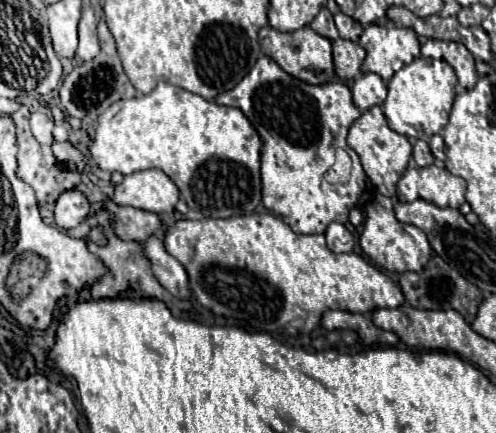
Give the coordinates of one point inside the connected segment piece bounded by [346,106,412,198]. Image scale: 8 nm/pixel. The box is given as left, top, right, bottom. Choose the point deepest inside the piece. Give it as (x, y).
(385, 154)

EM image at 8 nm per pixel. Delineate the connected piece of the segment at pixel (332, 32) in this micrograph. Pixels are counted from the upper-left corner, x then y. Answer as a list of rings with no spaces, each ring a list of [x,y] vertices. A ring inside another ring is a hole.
[[[322,8],[320,14],[312,20],[310,26],[312,26],[312,30],[318,32],[320,36],[330,38],[330,40],[338,40],[338,30],[336,30],[336,26],[334,26],[334,18],[332,18],[332,14],[330,14],[328,8]]]

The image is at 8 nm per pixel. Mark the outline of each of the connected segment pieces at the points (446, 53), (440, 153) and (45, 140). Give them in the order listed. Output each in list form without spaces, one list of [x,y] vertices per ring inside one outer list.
[[[440,42],[440,56],[454,68],[460,86],[464,88],[474,88],[474,84],[478,82],[478,74],[474,68],[474,56],[468,52],[468,48],[460,42]]]
[[[436,134],[436,136],[430,138],[430,150],[432,150],[432,154],[434,154],[436,160],[444,160],[446,158],[444,156],[444,140],[442,140],[440,134]]]
[[[34,112],[30,116],[30,126],[32,126],[32,134],[40,144],[48,144],[52,146],[54,138],[52,138],[52,128],[54,128],[54,120],[44,114],[44,112]]]

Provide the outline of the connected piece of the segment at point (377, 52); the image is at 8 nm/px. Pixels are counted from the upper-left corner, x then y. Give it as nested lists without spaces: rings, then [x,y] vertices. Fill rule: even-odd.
[[[390,20],[385,24],[366,26],[358,42],[366,50],[362,72],[374,72],[384,82],[388,82],[404,64],[410,64],[420,56],[416,32],[412,28],[398,28]]]

